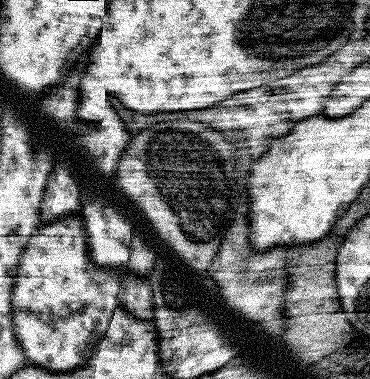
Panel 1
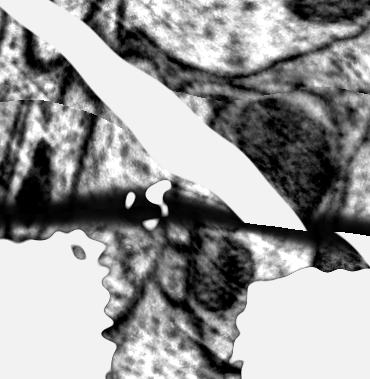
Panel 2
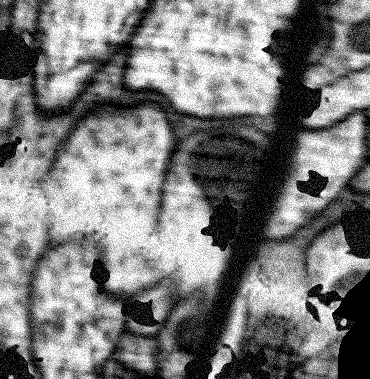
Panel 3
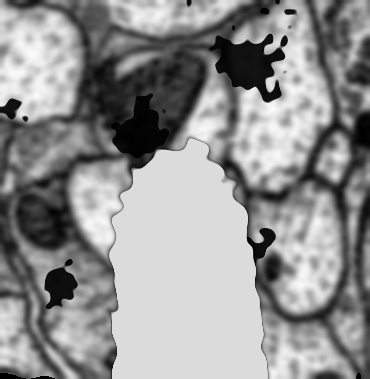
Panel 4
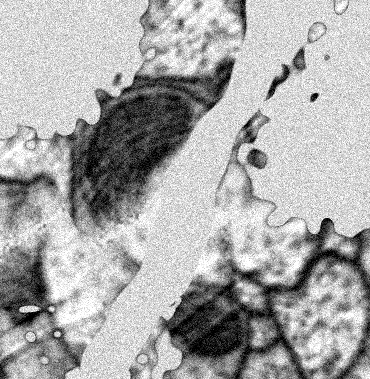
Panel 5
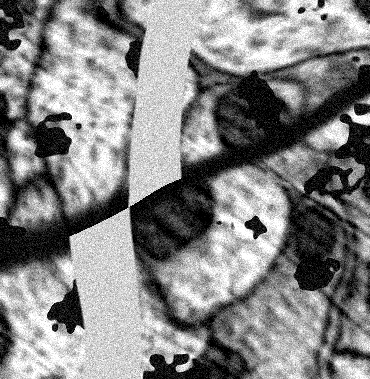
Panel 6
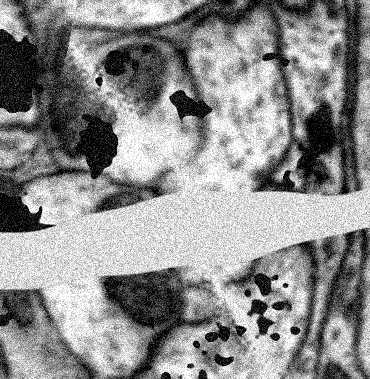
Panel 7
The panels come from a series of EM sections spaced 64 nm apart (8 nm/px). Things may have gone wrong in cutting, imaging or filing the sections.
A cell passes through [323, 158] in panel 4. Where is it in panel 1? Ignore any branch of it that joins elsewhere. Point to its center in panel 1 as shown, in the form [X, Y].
[63, 194]

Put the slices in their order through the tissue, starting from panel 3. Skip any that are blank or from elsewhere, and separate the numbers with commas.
3, 1, 5, 2, 7, 6, 4

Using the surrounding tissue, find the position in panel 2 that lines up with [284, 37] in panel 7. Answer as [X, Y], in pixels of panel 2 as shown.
[56, 86]

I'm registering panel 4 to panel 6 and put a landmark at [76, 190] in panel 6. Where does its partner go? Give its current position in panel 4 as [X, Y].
[277, 179]

